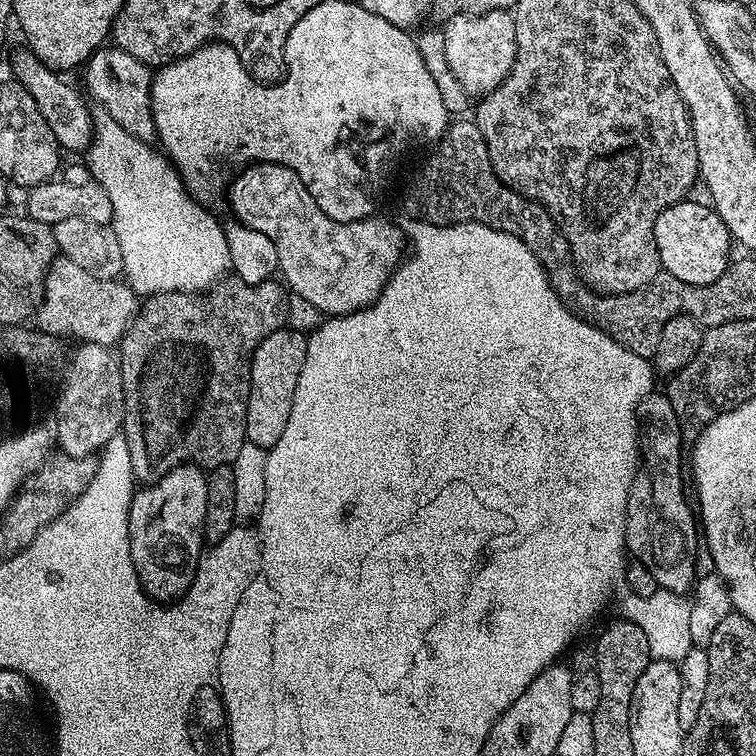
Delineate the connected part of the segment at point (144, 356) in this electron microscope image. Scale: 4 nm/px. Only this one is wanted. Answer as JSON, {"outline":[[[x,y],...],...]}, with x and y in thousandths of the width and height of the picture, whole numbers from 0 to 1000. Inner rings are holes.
{"outline":[[[302,368],[272,386],[210,386],[208,392],[194,393],[187,401],[185,411],[176,421],[175,430],[164,438],[164,444],[156,456],[161,516],[164,517],[161,574],[167,585],[172,585],[172,616],[187,642],[205,640],[208,635],[214,634],[218,627],[238,614],[257,614],[261,619],[279,622],[295,614],[307,615],[310,606],[315,606],[315,595],[320,595],[320,590],[325,586],[323,570],[325,569],[325,537],[333,509],[331,505],[333,470],[353,444],[377,433],[381,422],[381,393],[382,388],[377,377],[364,369],[345,376],[321,376],[319,370]]]}

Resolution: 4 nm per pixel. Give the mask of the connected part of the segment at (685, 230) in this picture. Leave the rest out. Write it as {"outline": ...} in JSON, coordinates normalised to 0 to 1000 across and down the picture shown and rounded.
{"outline":[[[906,262],[876,278],[865,294],[865,315],[874,356],[882,364],[918,378],[931,378],[952,368],[966,348],[963,332],[971,328],[971,319],[947,276],[931,270],[919,270],[915,262]]]}

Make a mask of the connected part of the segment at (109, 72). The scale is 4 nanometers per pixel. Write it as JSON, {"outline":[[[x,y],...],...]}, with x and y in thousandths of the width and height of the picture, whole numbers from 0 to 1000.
{"outline":[[[152,61],[134,62],[114,82],[110,115],[116,115],[115,126],[128,132],[138,142],[136,152],[156,161],[161,172],[181,180],[184,185],[201,188],[208,184],[209,171],[201,155],[201,102],[202,91],[183,77],[167,71]]]}

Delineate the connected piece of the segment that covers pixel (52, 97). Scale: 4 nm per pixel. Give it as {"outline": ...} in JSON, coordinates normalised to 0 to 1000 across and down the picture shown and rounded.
{"outline":[[[26,61],[26,65],[16,74],[15,99],[25,111],[34,114],[34,119],[40,119],[40,130],[45,130],[45,135],[50,135],[50,147],[56,151],[56,156],[61,156],[61,167],[66,167],[66,172],[71,172],[71,183],[79,190],[81,197],[86,202],[110,202],[122,188],[124,152],[122,153],[120,146],[111,135],[112,128],[108,126],[107,118],[89,111],[85,107],[89,104],[81,97],[62,90],[44,69],[37,67],[32,61]]]}

